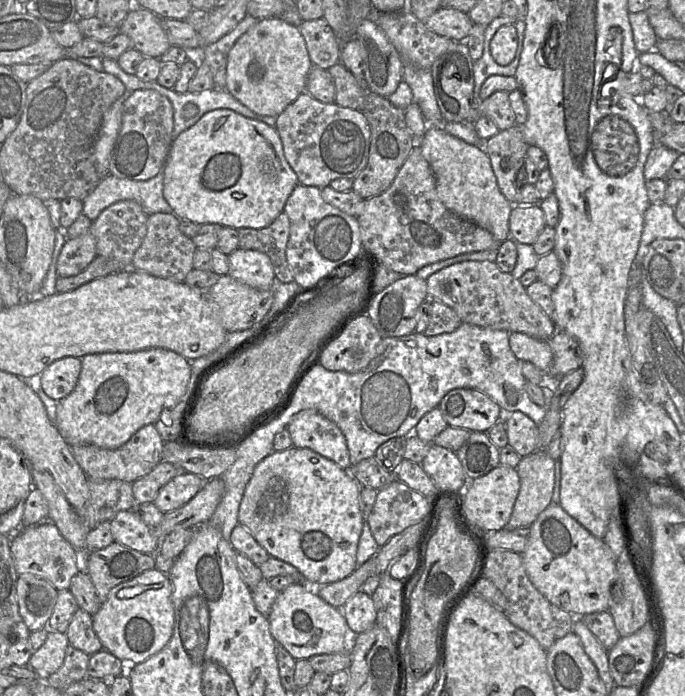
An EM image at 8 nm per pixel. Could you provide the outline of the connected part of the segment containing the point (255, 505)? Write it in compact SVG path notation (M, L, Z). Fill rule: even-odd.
M292 446L273 451L260 461L248 482L239 507L238 522L275 557L296 567L305 582L321 586L348 577L356 568L356 554L363 528L360 484L349 471L309 448Z

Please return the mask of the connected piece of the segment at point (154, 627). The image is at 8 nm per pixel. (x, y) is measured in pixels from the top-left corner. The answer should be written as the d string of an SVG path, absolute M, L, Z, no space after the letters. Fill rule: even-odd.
M157 568L147 570L111 589L107 600L93 615L93 629L107 650L127 665L136 665L161 651L174 628L172 582Z

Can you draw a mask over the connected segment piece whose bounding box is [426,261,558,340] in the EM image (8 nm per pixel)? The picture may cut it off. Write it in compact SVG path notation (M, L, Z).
M463 261L447 266L427 279L427 293L431 300L439 300L452 308L462 323L479 327L520 332L538 340L549 340L558 330L541 308L528 296L526 288L511 273L502 272L492 261Z

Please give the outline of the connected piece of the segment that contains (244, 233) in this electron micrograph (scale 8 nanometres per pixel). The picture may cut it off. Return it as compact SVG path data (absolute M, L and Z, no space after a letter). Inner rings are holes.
M284 211L266 228L237 230L239 249L256 250L266 254L272 262L278 282L290 283L294 281L294 275L286 258L290 220Z

